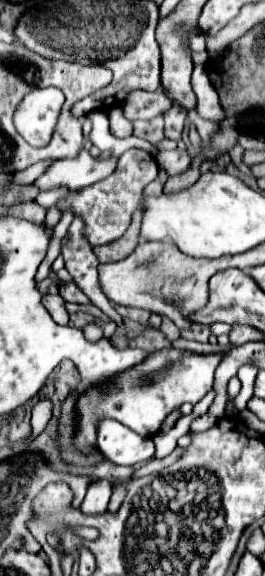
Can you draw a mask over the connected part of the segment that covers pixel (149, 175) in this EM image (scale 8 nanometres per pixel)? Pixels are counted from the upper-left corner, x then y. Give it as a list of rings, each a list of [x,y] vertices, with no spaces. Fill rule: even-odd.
[[[128,149],[126,153],[122,153],[122,157],[118,159],[116,171],[108,179],[102,179],[102,181],[94,183],[92,187],[82,189],[80,193],[70,193],[64,201],[58,201],[58,207],[62,207],[64,211],[72,207],[76,215],[84,217],[86,237],[92,247],[106,245],[124,235],[124,231],[128,229],[128,225],[132,221],[132,213],[140,205],[144,187],[150,181],[154,181],[156,175],[158,175],[158,163],[150,153],[146,153],[142,149]]]

